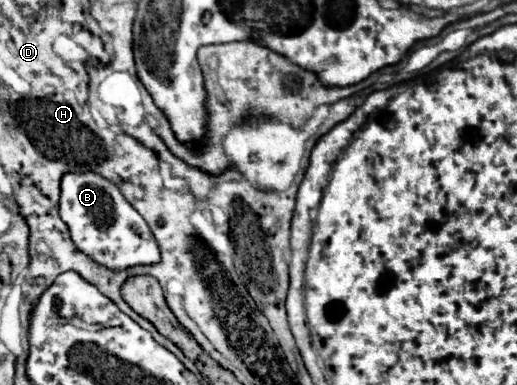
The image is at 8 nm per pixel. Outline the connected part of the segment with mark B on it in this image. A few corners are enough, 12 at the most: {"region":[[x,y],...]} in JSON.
{"region":[[95,172],[63,176],[73,244],[113,272],[161,262],[143,216]]}

